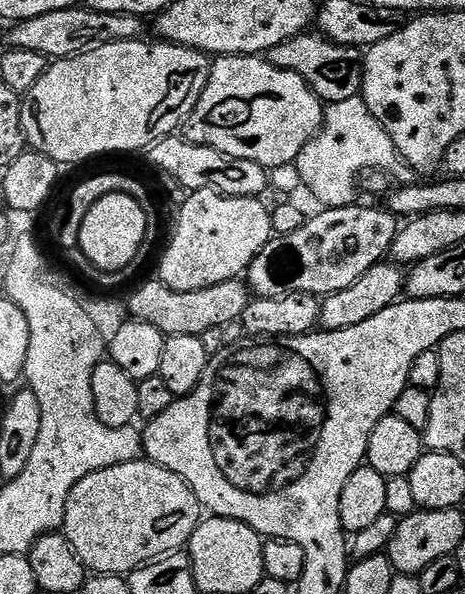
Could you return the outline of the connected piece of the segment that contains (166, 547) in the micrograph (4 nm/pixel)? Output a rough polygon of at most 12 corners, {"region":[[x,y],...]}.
{"region":[[139,460],[84,476],[62,530],[87,571],[181,551],[188,484]]}

